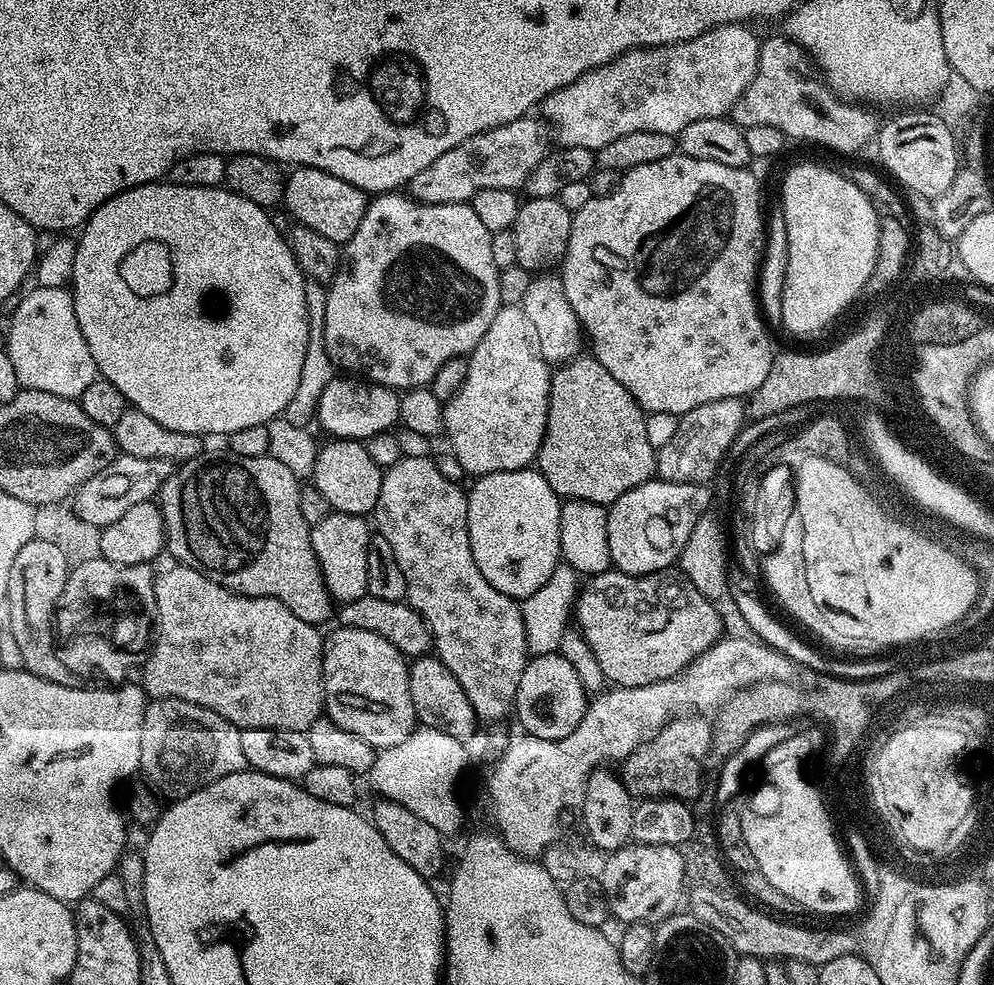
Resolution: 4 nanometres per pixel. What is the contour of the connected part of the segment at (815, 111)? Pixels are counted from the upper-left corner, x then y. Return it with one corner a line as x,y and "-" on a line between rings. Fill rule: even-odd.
787,35
765,39
758,54
756,77
738,98
730,119
743,129
759,124
774,126
782,130
789,141
809,140
836,152
858,151
878,132
878,120
876,124
875,114
868,109
871,107
845,102
822,82
819,75
812,76
812,72
814,68
808,53

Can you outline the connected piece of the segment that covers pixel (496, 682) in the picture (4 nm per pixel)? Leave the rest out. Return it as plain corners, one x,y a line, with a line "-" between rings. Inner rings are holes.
405,455
394,466
383,469
383,474
382,490
378,490
378,502
374,509
374,517
376,516
374,528
378,535
386,538
386,542
390,542
390,550
394,550
394,558
398,561
398,567
401,568
402,574
406,578
407,603
428,624
435,655
446,666
446,670
450,670
450,674
454,674
454,678
458,678
462,690
466,690
466,698
470,698
470,706
474,706
477,721
500,720
507,712
509,715
513,711
516,691
520,685
524,668
530,659
521,605
513,597
494,590
494,586
490,586
490,582
486,582
486,578
482,578
482,570
478,570
478,562
474,562
474,554
470,550
470,538
468,537
468,497
463,487
460,489
434,461
427,460
424,456

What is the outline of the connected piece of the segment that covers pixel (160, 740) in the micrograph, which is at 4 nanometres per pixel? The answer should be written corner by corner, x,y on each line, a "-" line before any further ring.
153,699
145,707
139,771
142,773
143,779
150,785
152,792
161,797
168,796
169,801
181,800
184,796
194,794
198,790
218,782
218,778
238,774
247,768
246,754
242,751
240,729
214,710
206,710
197,704
174,699

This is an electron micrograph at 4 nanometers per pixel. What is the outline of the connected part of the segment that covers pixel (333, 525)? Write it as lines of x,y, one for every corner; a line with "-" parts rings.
333,510
322,522
311,525
314,554
320,563
322,578
326,582
326,590
333,601
341,605
368,595
366,582
366,554
373,533
364,516
355,516

